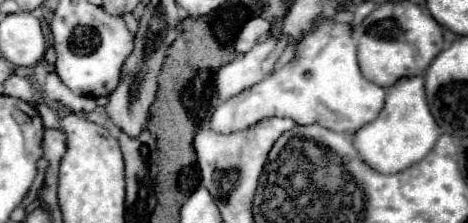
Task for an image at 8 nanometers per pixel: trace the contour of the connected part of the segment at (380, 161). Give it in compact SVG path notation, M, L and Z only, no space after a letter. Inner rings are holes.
M405 77L389 89L379 117L355 133L353 145L359 157L363 157L363 163L371 165L377 173L399 173L415 165L415 161L421 161L433 149L439 135L441 129L431 117L425 99L423 77Z

